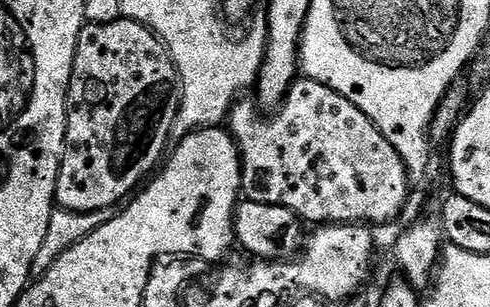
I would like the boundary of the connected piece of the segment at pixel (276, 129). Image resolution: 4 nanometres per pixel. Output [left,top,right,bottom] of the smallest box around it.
[229,77,409,225]

